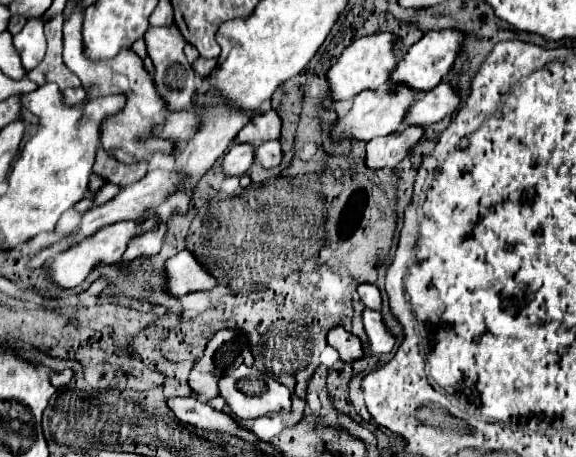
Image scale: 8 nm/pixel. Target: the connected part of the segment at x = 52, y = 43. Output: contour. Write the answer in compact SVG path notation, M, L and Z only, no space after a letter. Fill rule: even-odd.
M55 16L51 22L45 24L47 54L45 54L43 62L29 72L29 80L33 80L37 86L43 86L45 82L55 82L61 90L81 86L81 80L63 62L63 34L61 34L61 28L63 28L63 18L61 16Z

